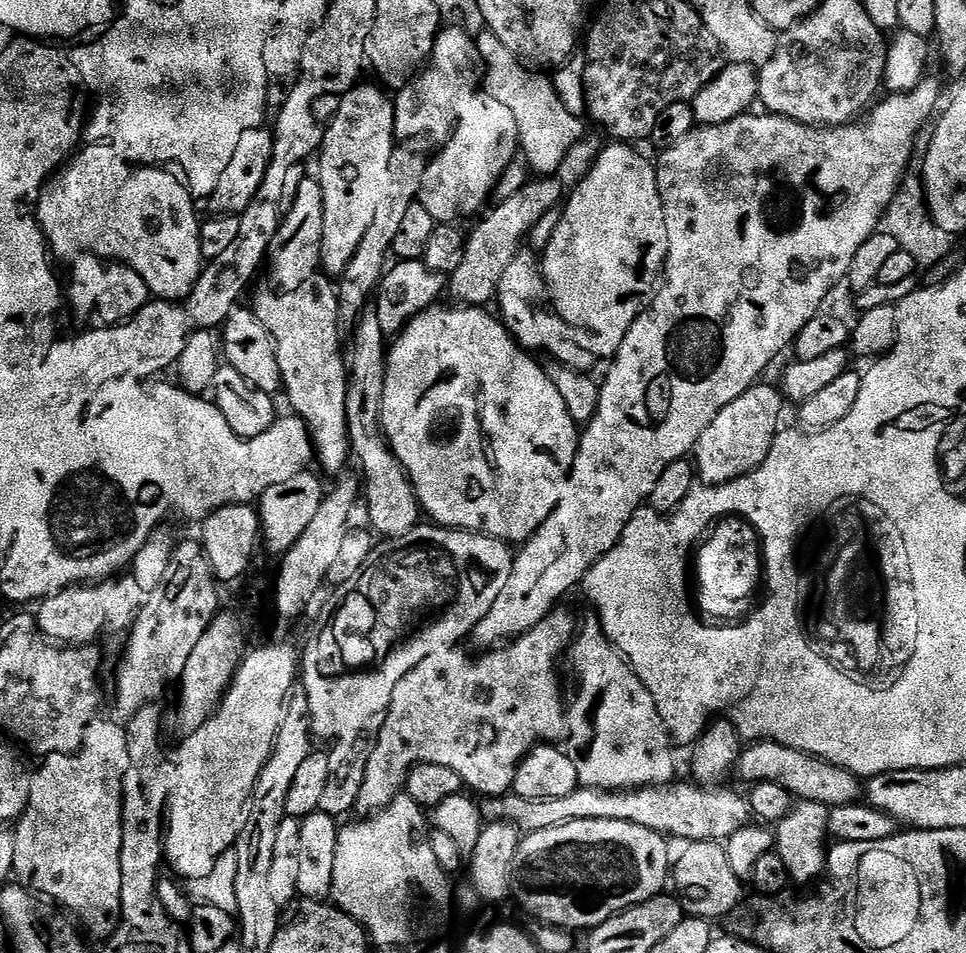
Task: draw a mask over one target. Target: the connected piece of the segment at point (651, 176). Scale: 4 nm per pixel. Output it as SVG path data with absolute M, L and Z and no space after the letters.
M612 142L609 145L609 148L608 145L601 147L600 157L592 165L590 171L577 183L580 185L573 192L571 189L570 195L563 205L563 208L565 207L564 217L555 221L555 228L549 244L542 250L542 256L544 256L544 260L542 258L542 275L547 295L549 297L552 295L553 305L551 304L551 307L556 315L567 322L567 324L575 324L584 330L589 328L592 331L593 338L596 339L596 348L594 344L595 355L597 357L608 356L607 358L612 358L615 357L617 350L622 346L622 338L626 338L632 323L640 317L641 311L646 304L646 297L657 287L658 281L661 279L668 243L666 242L666 222L664 221L664 211L662 210L662 198L658 194L658 182L656 181L656 170L653 161L651 159L647 160L644 156L639 156L632 149L635 147L631 143Z

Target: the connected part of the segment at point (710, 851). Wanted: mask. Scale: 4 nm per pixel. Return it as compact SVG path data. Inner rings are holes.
M694 840L685 848L688 849L677 860L675 857L674 867L670 872L671 883L676 883L675 891L684 899L682 907L685 913L690 916L703 916L705 920L713 922L719 921L719 916L728 916L732 911L735 913L742 904L742 881L734 874L730 858L726 858L724 844L714 840Z

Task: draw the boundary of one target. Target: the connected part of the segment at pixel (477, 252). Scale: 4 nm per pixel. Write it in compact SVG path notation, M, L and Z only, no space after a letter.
M532 178L512 198L499 201L497 208L489 207L479 217L480 225L472 233L467 233L462 262L458 262L456 269L450 273L450 292L460 299L457 301L461 305L484 306L488 299L492 300L497 295L502 274L521 249L520 239L523 236L525 239L549 215L548 211L556 203L559 205L565 196L566 188L564 192L556 178Z

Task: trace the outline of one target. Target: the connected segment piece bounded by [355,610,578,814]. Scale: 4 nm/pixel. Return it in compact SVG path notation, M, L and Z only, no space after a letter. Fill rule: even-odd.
M553 610L548 616L542 618L528 632L524 632L521 636L515 637L511 642L505 643L503 646L493 647L485 656L467 656L463 652L463 647L453 646L438 650L438 654L430 654L430 658L426 658L426 662L418 662L418 666L414 666L414 670L410 670L410 674L406 674L406 678L402 678L402 682L398 682L398 686L394 686L394 698L390 698L390 706L382 717L384 725L380 728L380 733L376 736L376 744L371 745L368 761L366 762L366 774L362 782L362 788L358 790L358 800L356 802L355 811L360 814L371 814L380 811L388 801L399 795L402 790L402 782L407 781L409 772L418 764L438 764L446 766L450 770L454 770L460 775L461 781L465 785L468 784L473 788L473 793L482 792L485 797L495 798L503 796L509 791L516 777L518 766L523 762L528 753L533 748L545 743L556 742L562 736L562 729L566 724L566 696L560 693L560 676L556 673L556 663L562 660L567 653L573 639L574 633L577 631L577 621L572 621L572 616L568 612L560 612L561 610Z

